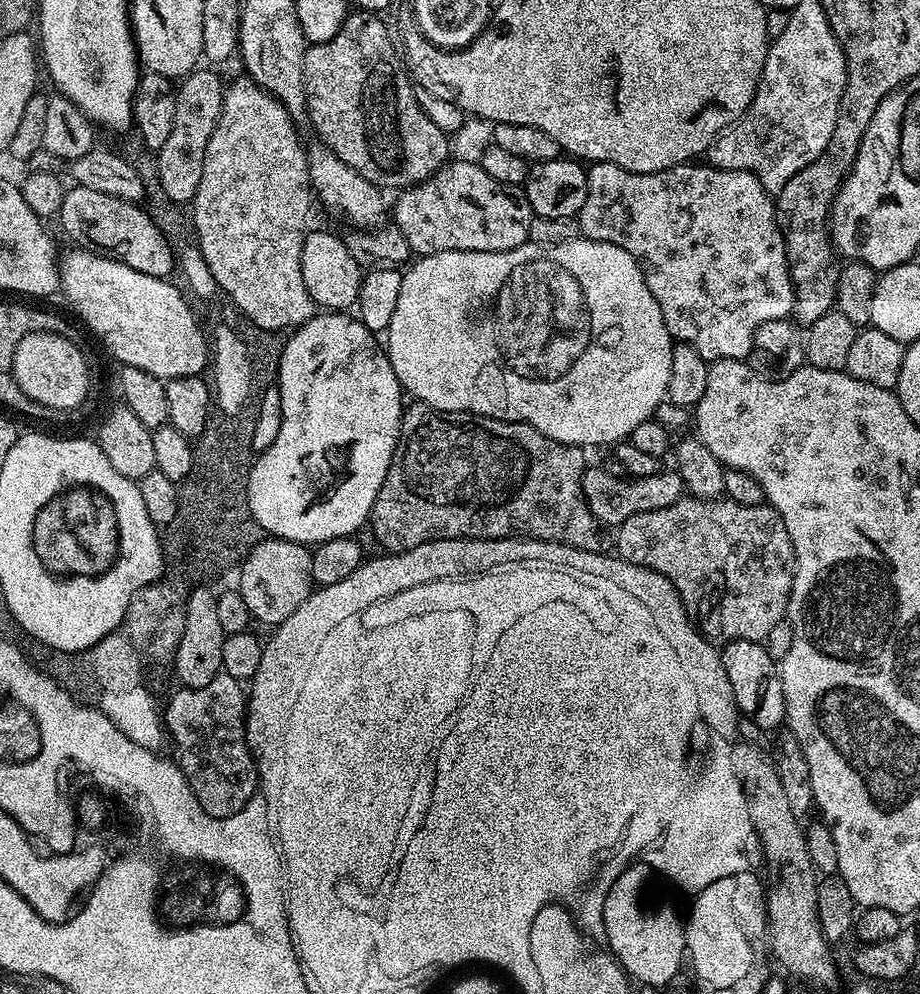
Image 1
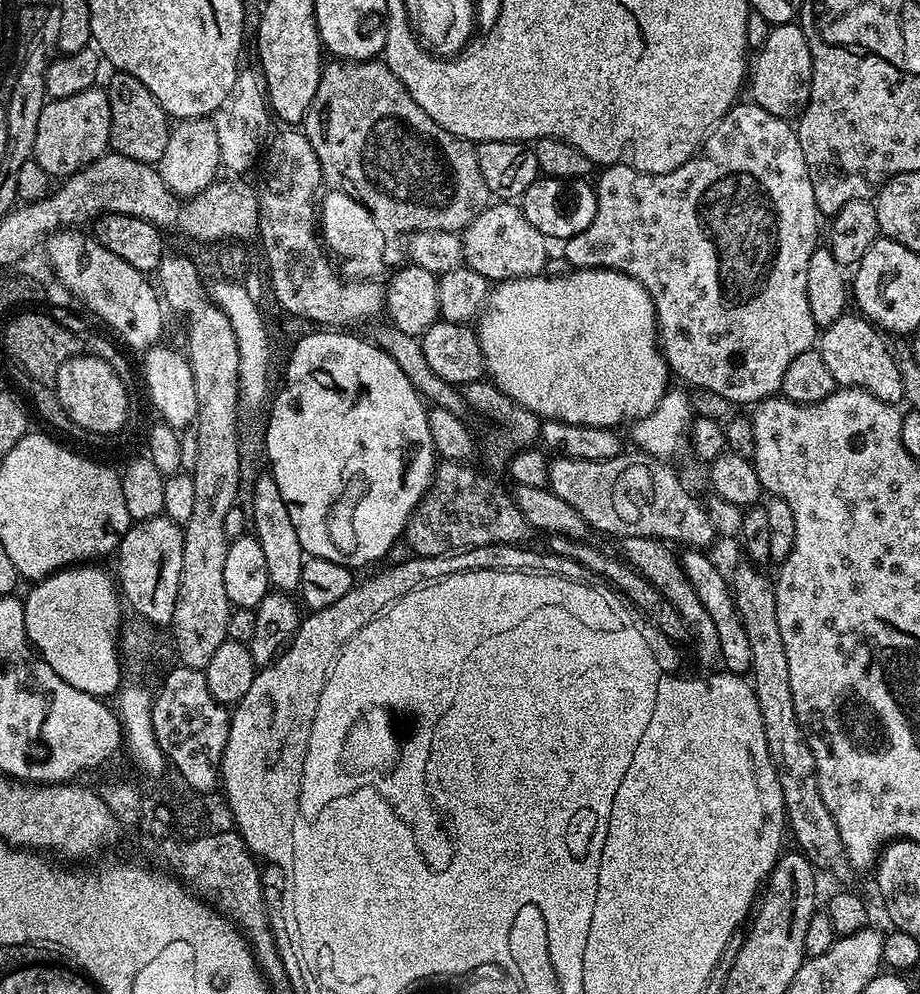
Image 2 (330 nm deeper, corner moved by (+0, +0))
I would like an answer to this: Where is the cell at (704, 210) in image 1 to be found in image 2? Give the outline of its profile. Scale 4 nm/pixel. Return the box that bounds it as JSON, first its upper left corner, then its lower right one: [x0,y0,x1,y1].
[562,102,821,406]

